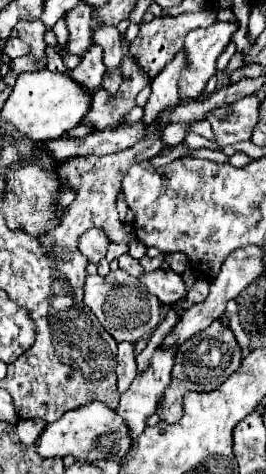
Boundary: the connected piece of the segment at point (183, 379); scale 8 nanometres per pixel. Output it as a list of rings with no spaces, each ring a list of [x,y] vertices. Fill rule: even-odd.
[[[215,320],[207,330],[203,330],[201,334],[197,334],[197,340],[187,340],[185,346],[181,346],[175,354],[175,366],[173,366],[173,380],[167,386],[165,394],[163,394],[163,402],[157,410],[159,418],[167,424],[175,424],[181,416],[183,416],[183,394],[189,390],[195,392],[211,392],[217,390],[233,372],[239,370],[241,366],[241,348],[233,336],[233,332],[229,328],[225,328],[219,320]],[[207,336],[207,366],[205,366],[205,346],[201,344],[199,338]]]

